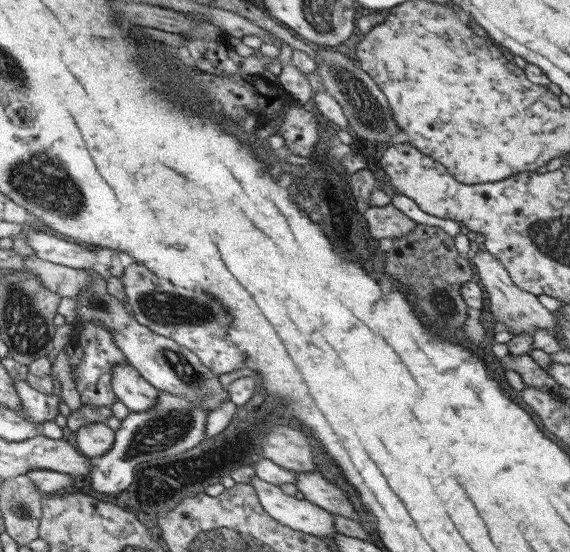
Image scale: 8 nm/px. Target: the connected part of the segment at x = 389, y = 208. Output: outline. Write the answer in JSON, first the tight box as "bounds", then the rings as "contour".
{"bounds":[361,204,418,240],"contour":[[[391,204],[381,207],[362,206],[361,211],[367,221],[369,234],[377,240],[383,237],[403,237],[418,224]]]}

